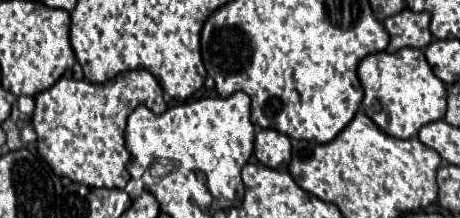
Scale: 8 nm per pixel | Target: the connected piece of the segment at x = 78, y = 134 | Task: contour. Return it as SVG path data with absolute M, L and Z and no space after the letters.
M145 69L123 71L101 85L63 77L35 97L31 123L37 133L37 151L59 177L69 177L87 187L125 189L131 175L125 169L129 151L125 149L123 135L127 117L139 105L149 107L157 115L167 109L161 85Z

